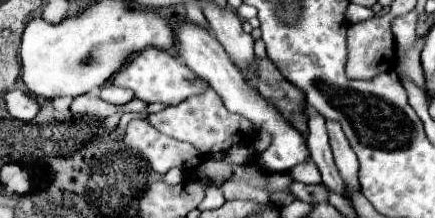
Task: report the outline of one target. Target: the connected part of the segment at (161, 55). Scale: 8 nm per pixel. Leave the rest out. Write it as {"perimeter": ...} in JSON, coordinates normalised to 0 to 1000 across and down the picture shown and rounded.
{"perimeter":[[[349,211],[303,248],[290,275],[290,294],[253,358],[253,376],[262,394],[303,413],[308,450],[317,450],[317,459],[326,459],[336,477],[363,468],[363,477],[382,477],[382,486],[405,486],[418,459],[428,459],[432,440],[464,422],[464,385],[455,385],[446,367],[451,367],[451,349],[446,349],[446,330],[428,294],[418,294],[391,239],[368,229],[368,220],[349,220]]]}

